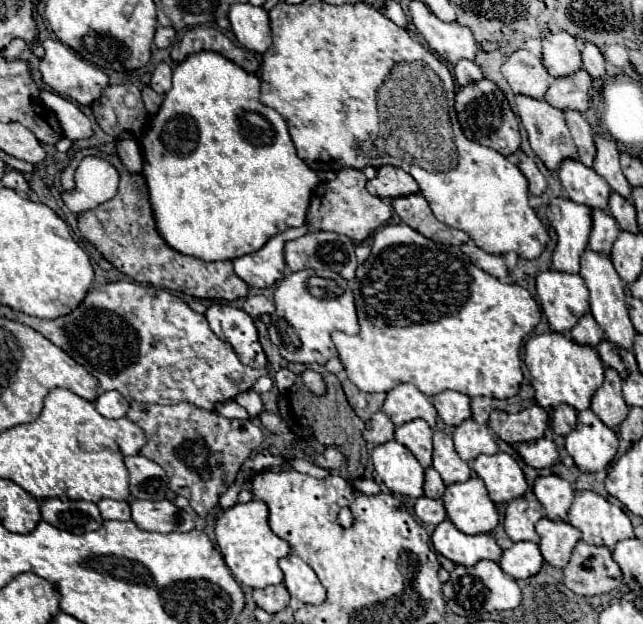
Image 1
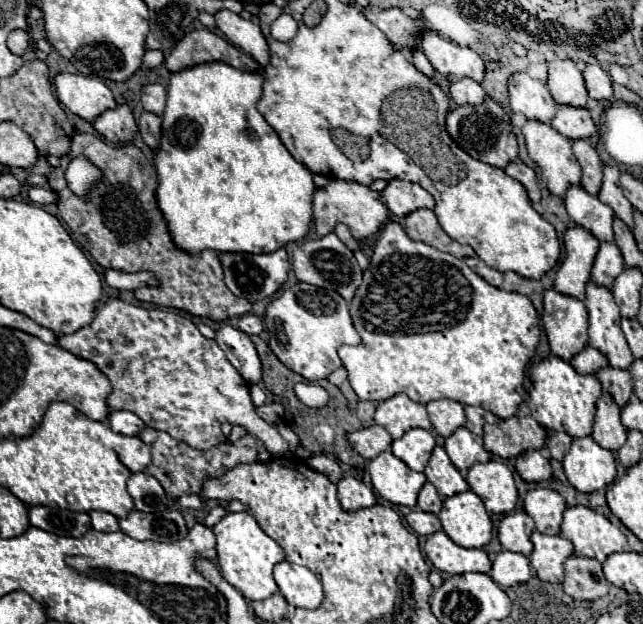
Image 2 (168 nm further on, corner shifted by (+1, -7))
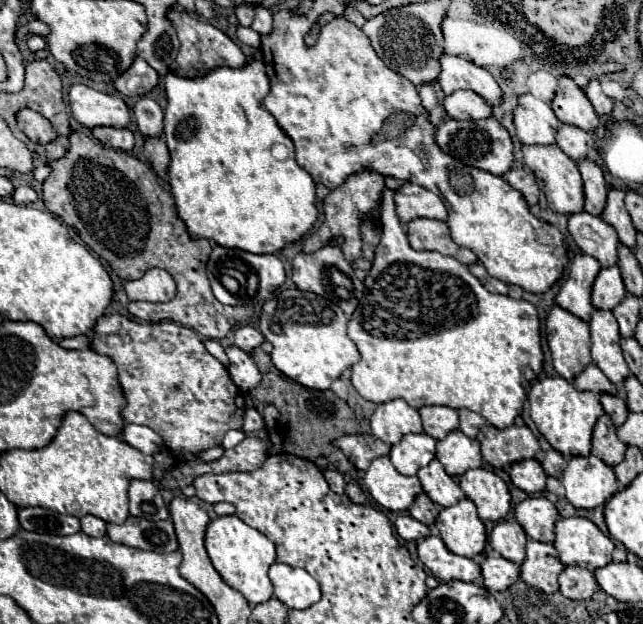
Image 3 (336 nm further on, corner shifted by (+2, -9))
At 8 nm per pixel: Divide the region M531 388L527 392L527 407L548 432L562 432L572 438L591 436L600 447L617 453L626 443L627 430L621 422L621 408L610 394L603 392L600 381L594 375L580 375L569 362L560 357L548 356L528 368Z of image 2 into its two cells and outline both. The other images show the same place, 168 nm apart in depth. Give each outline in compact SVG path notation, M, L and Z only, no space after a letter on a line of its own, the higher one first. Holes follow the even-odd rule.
M548 356L538 364L528 368L531 388L527 392L527 407L534 417L548 432L562 432L572 438L591 436L596 406L602 396L602 386L594 375L580 375L569 362L560 357Z
M602 392L597 401L591 437L600 447L613 453L626 443L627 430L621 422L621 408L608 393Z

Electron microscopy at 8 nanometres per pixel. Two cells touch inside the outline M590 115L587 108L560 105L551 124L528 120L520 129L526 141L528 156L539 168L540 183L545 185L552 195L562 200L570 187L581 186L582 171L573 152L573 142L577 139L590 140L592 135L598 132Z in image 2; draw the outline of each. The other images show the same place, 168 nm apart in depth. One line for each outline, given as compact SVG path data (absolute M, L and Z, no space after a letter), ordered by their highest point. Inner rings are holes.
M560 105L554 120L551 121L551 127L569 141L590 140L592 135L598 132L590 115L590 110L587 108Z
M533 120L526 121L520 130L526 141L528 156L539 168L540 183L545 185L552 195L563 200L570 187L581 186L582 171L573 152L573 141L565 139L563 135L551 127L551 124Z

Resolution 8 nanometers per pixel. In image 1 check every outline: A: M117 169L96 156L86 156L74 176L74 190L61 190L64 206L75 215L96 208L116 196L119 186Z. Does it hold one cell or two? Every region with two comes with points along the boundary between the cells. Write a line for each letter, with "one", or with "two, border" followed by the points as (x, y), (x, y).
A: one

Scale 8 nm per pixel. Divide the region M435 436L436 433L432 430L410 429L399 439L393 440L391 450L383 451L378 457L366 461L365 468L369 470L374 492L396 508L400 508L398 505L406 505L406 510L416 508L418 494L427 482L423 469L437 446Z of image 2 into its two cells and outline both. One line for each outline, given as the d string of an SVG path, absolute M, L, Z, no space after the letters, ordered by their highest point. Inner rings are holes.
M410 429L399 439L393 440L392 453L404 461L412 471L423 472L428 464L432 450L437 446L436 433L426 429Z
M383 451L372 460L366 461L374 492L379 493L390 505L406 505L406 510L416 508L417 497L427 482L424 472L412 471L404 461L392 453Z

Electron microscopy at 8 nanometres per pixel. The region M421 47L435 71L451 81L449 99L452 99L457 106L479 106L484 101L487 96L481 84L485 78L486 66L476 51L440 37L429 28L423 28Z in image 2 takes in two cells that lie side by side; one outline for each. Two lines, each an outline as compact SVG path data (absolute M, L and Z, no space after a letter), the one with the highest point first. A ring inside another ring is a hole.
M423 28L421 47L435 71L451 83L464 78L483 83L486 66L476 51L440 37L429 28Z
M470 78L460 79L450 85L449 99L457 106L479 106L487 97L481 84Z

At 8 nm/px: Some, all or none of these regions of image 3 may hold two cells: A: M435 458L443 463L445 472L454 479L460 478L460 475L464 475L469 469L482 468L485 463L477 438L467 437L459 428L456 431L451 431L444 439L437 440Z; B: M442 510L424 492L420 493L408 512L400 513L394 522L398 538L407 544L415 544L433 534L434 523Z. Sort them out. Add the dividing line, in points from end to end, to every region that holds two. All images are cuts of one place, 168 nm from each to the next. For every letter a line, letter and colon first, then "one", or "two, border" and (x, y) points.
A: one
B: two, border (407, 513), (416, 520), (420, 520), (432, 527)

